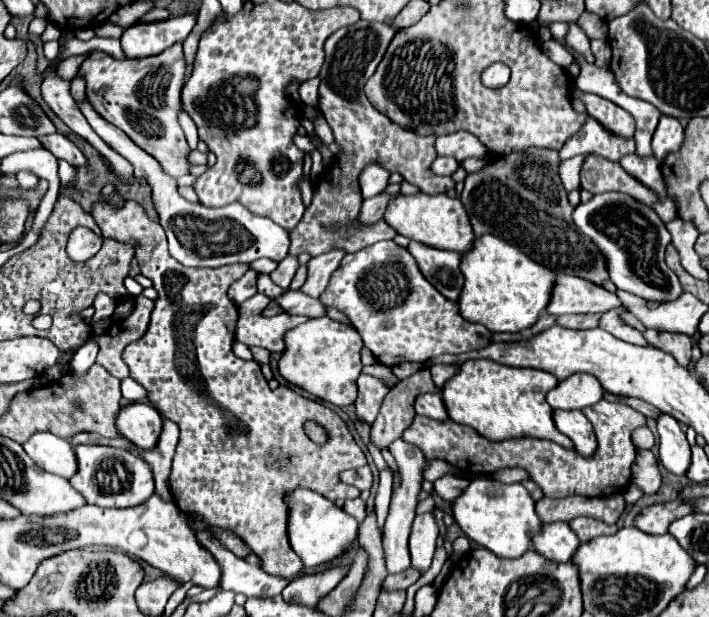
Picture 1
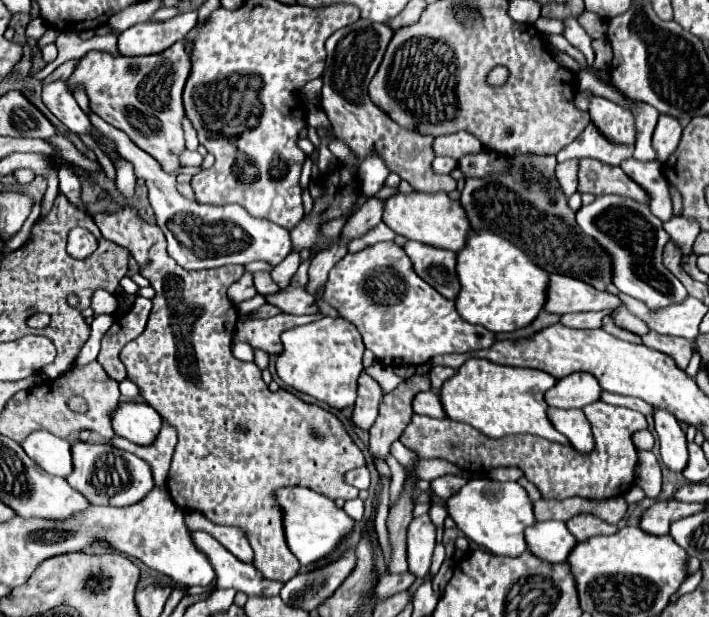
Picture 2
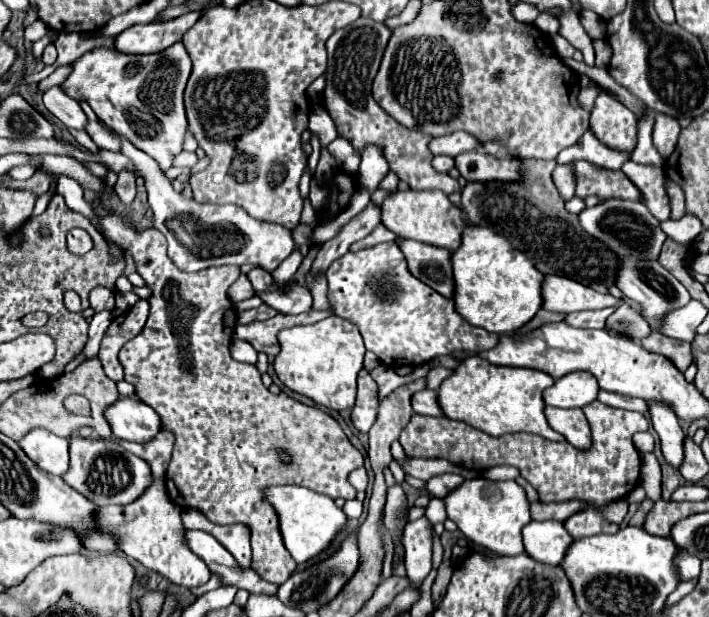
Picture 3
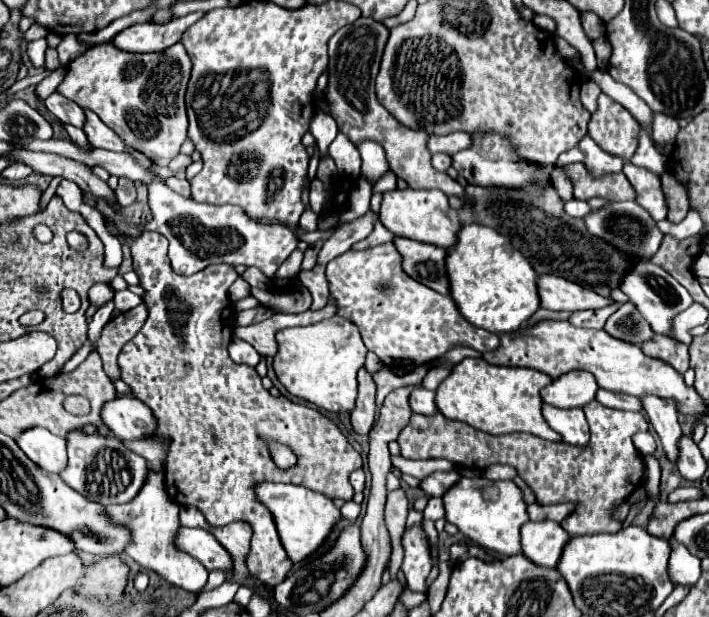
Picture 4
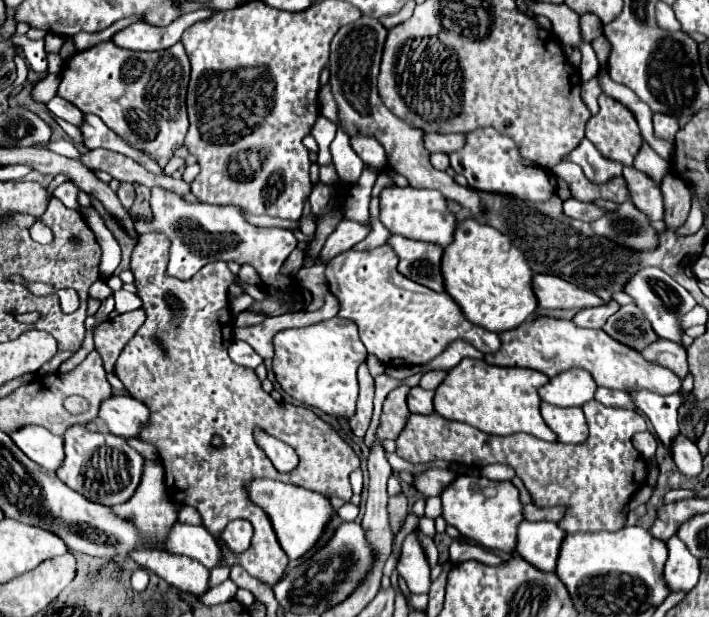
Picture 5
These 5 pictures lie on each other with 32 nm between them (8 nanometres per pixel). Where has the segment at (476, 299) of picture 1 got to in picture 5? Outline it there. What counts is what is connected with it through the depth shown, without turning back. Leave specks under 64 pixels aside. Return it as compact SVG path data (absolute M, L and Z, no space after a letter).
M458 220L456 230L454 230L454 240L444 248L444 256L440 262L440 272L444 276L444 290L458 302L462 308L464 316L478 324L484 326L492 332L504 332L512 330L518 324L522 324L534 310L536 310L536 296L532 292L532 270L524 260L524 254L514 248L508 236L498 232L496 228L488 224L478 224L478 220Z

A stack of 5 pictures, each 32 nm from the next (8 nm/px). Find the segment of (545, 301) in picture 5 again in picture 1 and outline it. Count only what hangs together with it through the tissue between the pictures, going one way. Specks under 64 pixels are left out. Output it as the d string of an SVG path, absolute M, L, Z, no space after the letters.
M556 274L552 288L552 300L548 312L554 316L562 314L596 314L618 308L622 302L616 294L576 276Z

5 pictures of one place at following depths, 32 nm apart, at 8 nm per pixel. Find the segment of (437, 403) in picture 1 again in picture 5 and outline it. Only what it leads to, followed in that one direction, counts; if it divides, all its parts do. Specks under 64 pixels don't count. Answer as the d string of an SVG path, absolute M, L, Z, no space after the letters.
M420 386L410 388L410 392L408 392L408 408L410 408L410 412L432 414L434 412L432 398L434 398L434 392L432 390L424 390Z

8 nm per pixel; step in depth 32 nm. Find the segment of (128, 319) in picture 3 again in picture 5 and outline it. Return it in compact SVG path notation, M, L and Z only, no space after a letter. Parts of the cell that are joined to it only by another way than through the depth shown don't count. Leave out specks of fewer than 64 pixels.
M138 308L134 312L120 314L112 320L106 320L104 324L100 324L100 328L96 328L94 344L108 372L114 370L114 362L118 360L122 348L136 334L136 330L144 324L144 320L146 320L146 314L142 308Z

